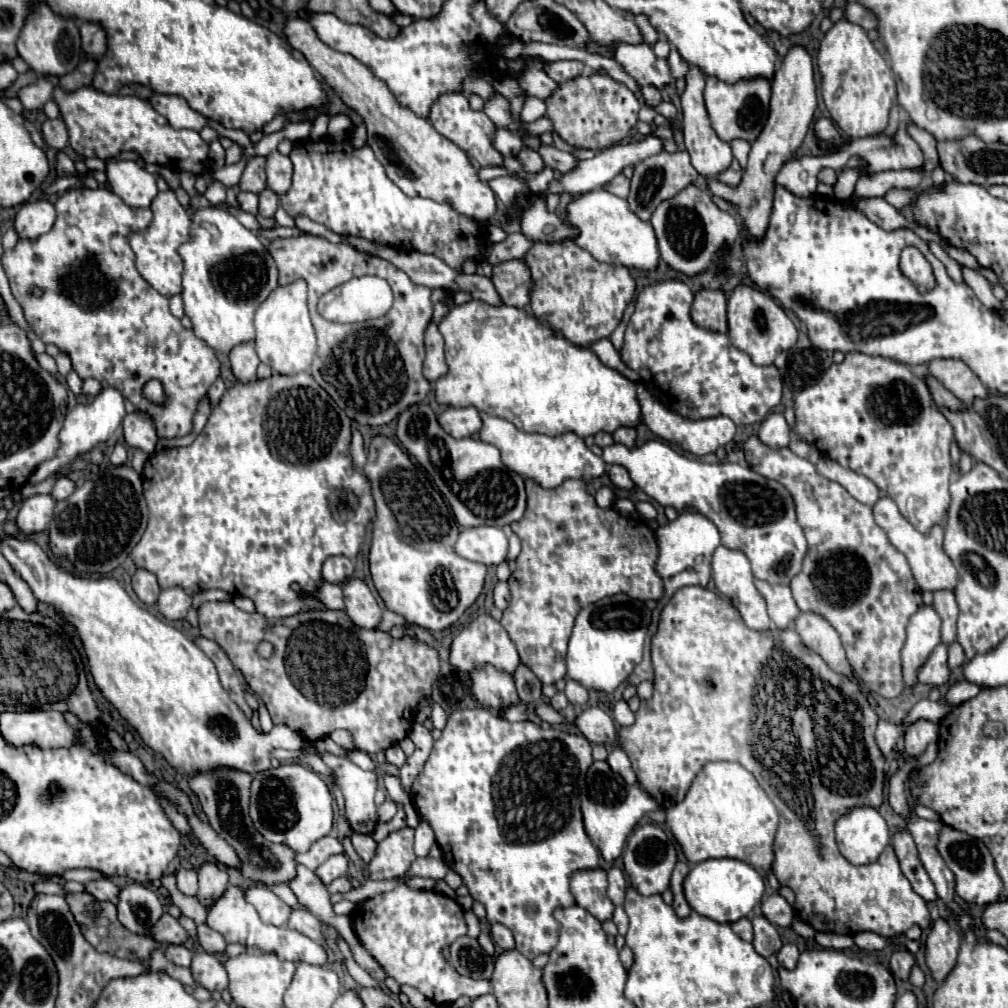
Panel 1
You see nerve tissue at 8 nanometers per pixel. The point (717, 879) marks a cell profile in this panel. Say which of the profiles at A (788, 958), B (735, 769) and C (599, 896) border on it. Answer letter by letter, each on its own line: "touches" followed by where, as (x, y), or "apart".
A: apart
B: touches (732, 858)
C: apart

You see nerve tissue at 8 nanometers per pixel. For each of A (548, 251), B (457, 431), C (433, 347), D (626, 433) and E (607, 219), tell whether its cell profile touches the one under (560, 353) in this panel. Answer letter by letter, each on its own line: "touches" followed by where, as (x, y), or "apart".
A: touches (552, 328)
B: touches (463, 407)
C: touches (444, 354)
D: touches (623, 425)
E: apart

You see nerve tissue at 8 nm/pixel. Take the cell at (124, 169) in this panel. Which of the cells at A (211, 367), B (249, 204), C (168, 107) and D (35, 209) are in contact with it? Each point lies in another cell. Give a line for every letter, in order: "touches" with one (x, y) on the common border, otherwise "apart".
A: touches (123, 199)
B: apart
C: apart
D: apart

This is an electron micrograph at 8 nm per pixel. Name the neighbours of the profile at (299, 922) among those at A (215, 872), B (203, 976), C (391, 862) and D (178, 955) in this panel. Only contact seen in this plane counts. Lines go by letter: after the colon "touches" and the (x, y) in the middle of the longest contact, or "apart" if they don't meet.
A: apart
B: apart
C: apart
D: apart

